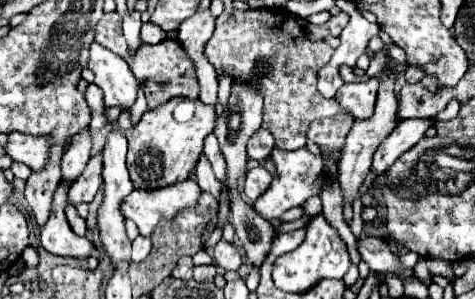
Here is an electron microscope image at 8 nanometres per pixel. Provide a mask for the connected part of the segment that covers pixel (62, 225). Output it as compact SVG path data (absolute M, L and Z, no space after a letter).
M58 184L52 198L52 212L44 226L40 226L40 246L58 256L76 256L84 258L94 252L94 246L88 238L76 236L64 216L66 194L70 184Z

